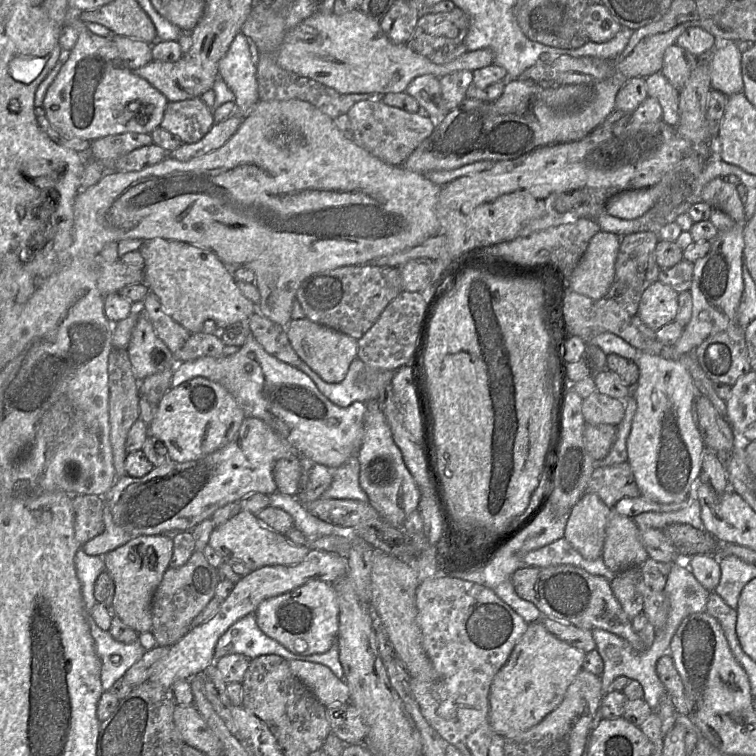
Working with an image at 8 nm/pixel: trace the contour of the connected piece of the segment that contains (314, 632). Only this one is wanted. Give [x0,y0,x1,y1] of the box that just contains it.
[255,581,339,655]

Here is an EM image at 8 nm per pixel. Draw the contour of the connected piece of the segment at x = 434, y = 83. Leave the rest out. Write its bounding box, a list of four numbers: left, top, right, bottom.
[405,74,449,123]

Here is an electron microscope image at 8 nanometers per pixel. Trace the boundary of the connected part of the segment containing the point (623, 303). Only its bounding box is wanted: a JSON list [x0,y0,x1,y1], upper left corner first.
[606,230,660,317]

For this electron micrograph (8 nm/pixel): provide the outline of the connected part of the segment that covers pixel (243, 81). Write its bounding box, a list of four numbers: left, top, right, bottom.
[219,31,260,117]

